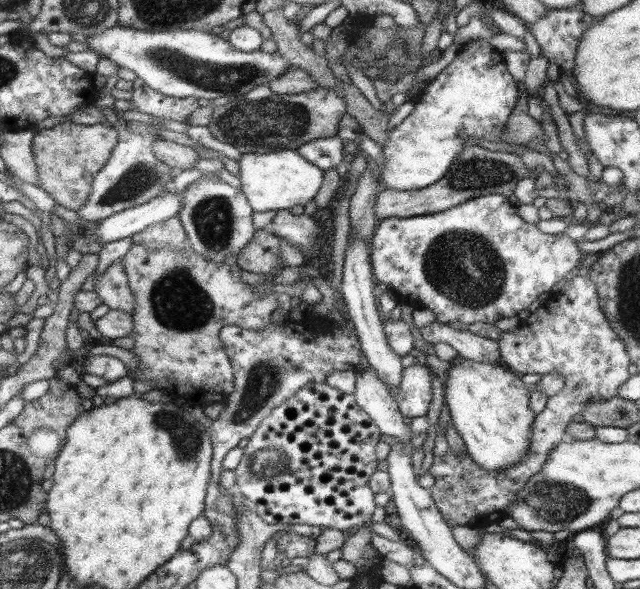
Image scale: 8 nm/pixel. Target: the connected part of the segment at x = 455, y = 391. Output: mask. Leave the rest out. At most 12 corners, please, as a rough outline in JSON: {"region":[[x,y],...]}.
{"region":[[451,364],[444,401],[485,472],[531,444],[523,383],[503,367]]}

